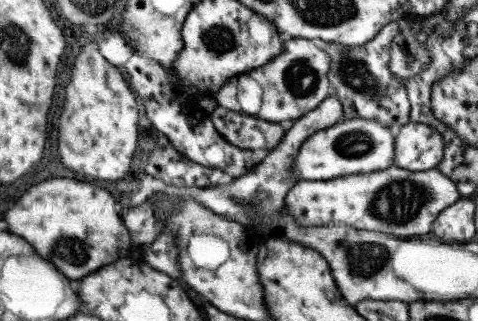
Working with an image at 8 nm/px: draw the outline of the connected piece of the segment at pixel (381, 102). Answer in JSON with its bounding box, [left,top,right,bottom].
[315,22,410,130]

